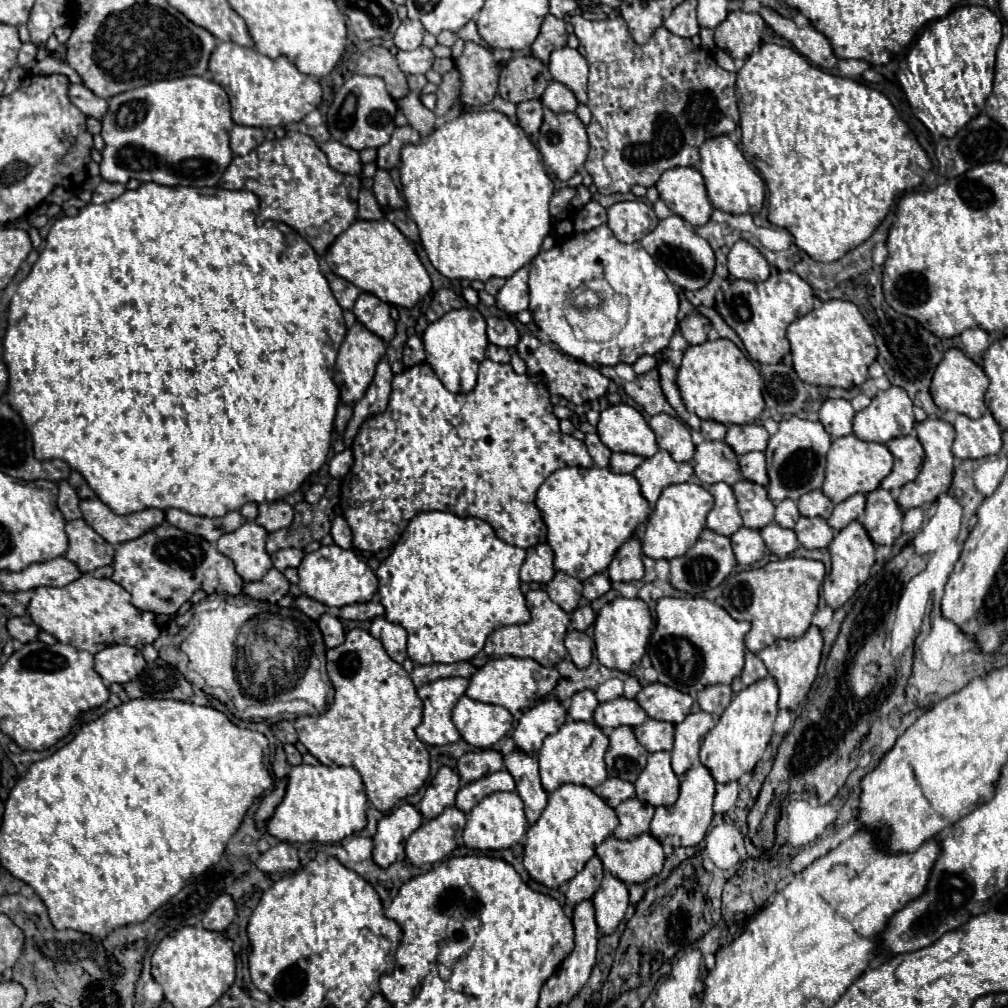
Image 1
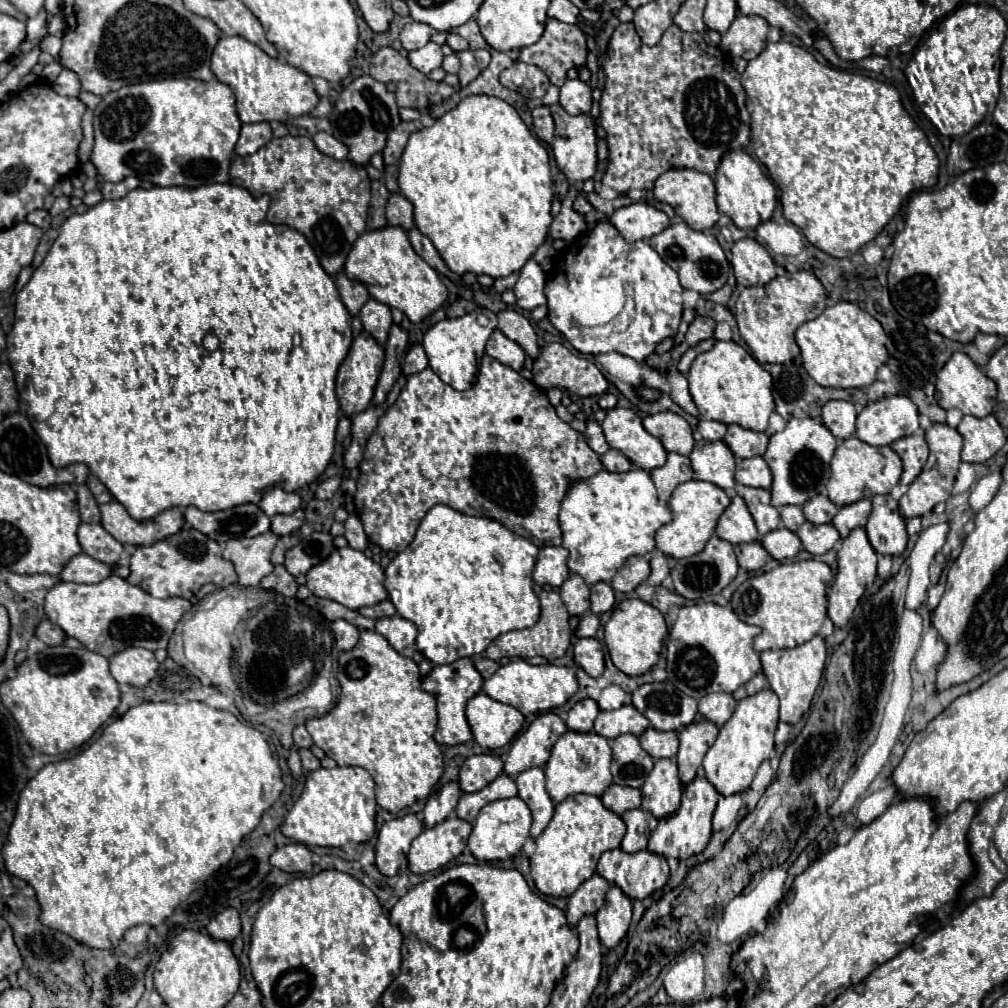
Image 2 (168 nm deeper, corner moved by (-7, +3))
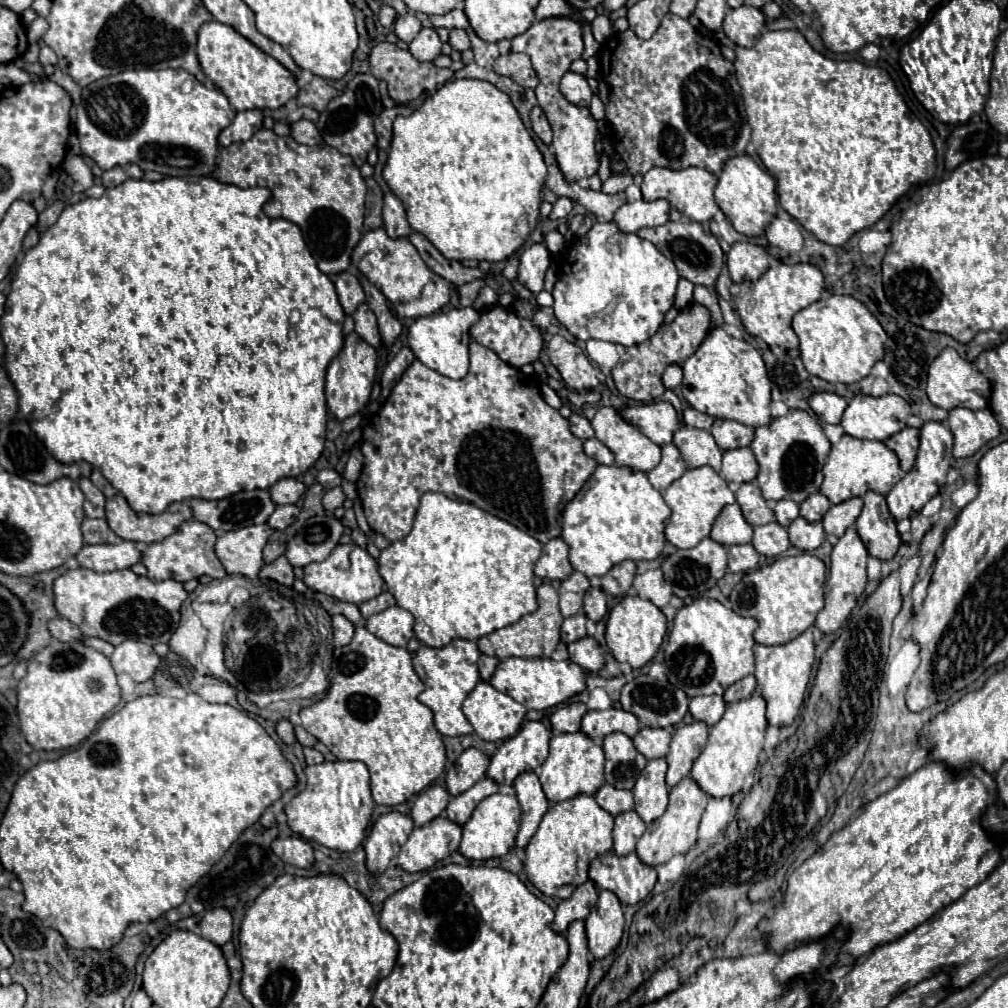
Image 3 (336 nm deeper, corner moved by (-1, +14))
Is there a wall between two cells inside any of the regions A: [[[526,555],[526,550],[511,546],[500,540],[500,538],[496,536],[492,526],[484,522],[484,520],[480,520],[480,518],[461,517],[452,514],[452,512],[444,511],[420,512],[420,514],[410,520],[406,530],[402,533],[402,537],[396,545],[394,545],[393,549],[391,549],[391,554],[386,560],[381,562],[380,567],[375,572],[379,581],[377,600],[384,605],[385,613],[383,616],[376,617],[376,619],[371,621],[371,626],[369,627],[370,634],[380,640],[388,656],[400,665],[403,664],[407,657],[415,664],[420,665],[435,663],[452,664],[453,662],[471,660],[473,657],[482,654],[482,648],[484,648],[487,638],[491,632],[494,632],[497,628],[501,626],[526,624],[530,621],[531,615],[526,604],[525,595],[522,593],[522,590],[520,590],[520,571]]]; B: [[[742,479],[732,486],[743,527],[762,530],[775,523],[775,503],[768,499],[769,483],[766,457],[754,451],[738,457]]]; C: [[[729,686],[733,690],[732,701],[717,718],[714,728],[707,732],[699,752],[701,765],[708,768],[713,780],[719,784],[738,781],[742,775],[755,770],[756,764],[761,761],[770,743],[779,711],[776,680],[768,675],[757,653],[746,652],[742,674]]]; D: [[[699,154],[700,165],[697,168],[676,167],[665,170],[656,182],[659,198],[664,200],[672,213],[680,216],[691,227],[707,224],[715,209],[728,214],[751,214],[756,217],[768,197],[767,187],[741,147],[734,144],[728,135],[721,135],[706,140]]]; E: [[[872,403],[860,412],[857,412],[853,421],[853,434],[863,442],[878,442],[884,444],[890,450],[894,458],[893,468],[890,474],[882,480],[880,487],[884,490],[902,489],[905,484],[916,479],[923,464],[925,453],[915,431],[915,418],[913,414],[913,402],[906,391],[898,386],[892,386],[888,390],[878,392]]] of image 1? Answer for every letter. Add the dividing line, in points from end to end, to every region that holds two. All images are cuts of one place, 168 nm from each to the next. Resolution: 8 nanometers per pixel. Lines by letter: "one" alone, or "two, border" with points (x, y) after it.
A: two, border (383, 616), (390, 621), (399, 623), (405, 629), (407, 656)
B: two, border (742, 479), (744, 478), (766, 487)
C: two, border (769, 675), (750, 683), (733, 695)
D: two, border (697, 168), (703, 177), (707, 197), (714, 209)
E: two, border (913, 434), (892, 437), (886, 444)

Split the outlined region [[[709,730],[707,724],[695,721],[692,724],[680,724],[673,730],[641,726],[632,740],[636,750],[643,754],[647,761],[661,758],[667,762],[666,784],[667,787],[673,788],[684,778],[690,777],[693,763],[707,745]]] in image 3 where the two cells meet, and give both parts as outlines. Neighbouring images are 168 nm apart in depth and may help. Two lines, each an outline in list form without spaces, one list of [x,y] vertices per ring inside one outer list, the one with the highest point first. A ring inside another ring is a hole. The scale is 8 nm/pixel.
[[[703,722],[680,724],[671,730],[672,739],[667,756],[667,787],[673,788],[684,778],[690,777],[691,767],[707,745],[710,727]]]
[[[640,727],[633,745],[646,760],[664,759],[667,756],[672,739],[671,729]]]

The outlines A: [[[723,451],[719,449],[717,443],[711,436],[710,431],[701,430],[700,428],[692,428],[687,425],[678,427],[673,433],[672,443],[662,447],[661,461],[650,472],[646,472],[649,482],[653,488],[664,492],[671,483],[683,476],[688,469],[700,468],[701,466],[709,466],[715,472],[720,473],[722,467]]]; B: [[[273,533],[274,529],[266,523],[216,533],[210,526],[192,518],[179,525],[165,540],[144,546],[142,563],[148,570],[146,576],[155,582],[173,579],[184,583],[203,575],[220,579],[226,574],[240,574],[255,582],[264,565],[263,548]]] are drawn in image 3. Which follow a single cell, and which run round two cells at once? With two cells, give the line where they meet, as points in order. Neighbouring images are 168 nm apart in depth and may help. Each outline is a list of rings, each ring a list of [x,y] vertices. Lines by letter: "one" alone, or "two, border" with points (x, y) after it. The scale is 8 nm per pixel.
A: two, border (672, 443), (681, 456), (688, 468)
B: two, border (218, 533), (213, 549), (214, 554), (226, 573)

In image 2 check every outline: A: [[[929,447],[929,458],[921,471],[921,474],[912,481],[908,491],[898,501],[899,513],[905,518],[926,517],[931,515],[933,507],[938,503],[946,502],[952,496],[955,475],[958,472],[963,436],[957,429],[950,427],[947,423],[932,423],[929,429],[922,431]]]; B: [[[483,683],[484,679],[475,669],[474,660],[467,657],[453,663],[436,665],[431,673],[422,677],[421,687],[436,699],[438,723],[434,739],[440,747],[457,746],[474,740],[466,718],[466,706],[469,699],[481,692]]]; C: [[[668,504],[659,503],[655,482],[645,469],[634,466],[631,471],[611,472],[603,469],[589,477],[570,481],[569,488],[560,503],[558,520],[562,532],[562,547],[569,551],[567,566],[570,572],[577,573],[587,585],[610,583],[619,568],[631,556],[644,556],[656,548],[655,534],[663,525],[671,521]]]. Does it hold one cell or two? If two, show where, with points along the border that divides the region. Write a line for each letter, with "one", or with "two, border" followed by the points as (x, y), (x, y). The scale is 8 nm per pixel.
A: one
B: one
C: one

